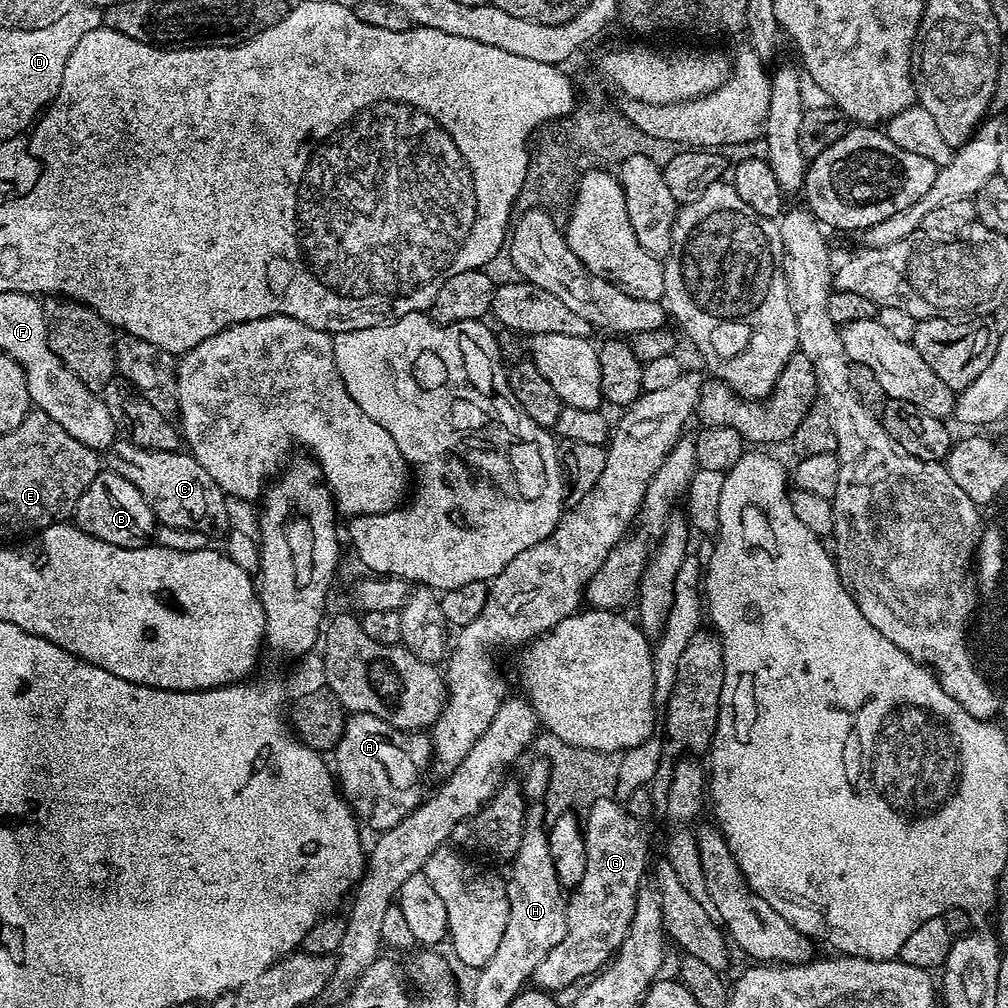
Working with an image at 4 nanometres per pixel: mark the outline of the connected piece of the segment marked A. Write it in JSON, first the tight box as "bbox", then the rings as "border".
{"bbox":[334,712,432,834],"border":[[[353,712],[345,719],[344,733],[334,749],[334,772],[338,777],[338,787],[345,800],[352,806],[361,821],[364,820],[379,834],[398,826],[425,799],[424,775],[429,775],[432,763],[432,737],[424,730],[405,730],[390,726],[387,720],[374,718],[374,714]]]}

